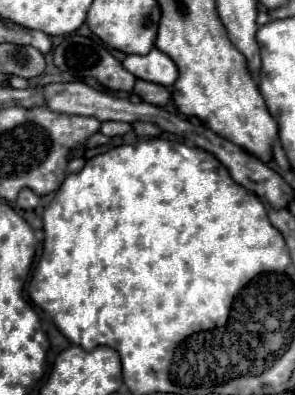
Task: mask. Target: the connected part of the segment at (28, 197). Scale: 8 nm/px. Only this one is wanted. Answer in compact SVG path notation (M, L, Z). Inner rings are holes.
M24 189L24 191L18 195L16 205L22 207L22 209L26 209L26 211L36 209L36 205L38 205L38 195L36 195L34 191L30 191L30 189Z

